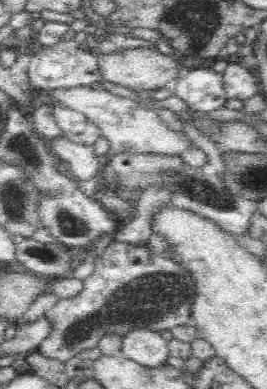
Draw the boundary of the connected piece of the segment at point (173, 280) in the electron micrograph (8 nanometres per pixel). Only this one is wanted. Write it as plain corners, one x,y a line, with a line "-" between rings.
114,239
97,257
92,274
83,282
83,290
78,295
59,299
45,313
44,317
48,318
52,324
52,333
37,349
42,356
66,362
76,355
81,355
82,351
97,348
98,343
106,335
124,337
136,329
148,329
160,334
165,330
171,331
174,327
195,326
191,311
196,293
195,279
181,265
173,249
151,253
147,243
117,242

